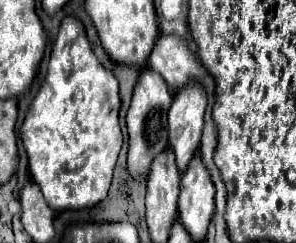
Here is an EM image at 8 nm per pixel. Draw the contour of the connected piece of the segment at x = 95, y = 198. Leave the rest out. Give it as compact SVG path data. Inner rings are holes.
M66 16L52 46L48 74L20 128L30 176L54 210L88 208L106 198L122 148L118 112L120 96L116 76L94 56L80 20Z

